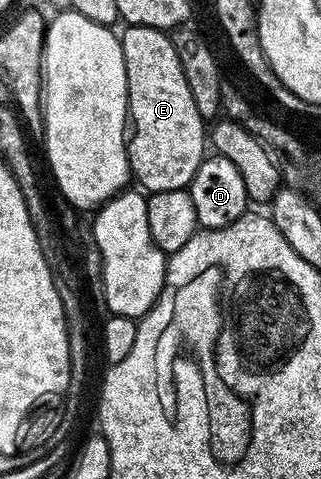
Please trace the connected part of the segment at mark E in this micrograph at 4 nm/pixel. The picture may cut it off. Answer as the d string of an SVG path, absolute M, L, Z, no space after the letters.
M133 24L125 27L120 45L128 83L130 135L128 167L145 193L187 189L206 155L206 122L194 106L186 74L174 54L172 37L167 31Z

